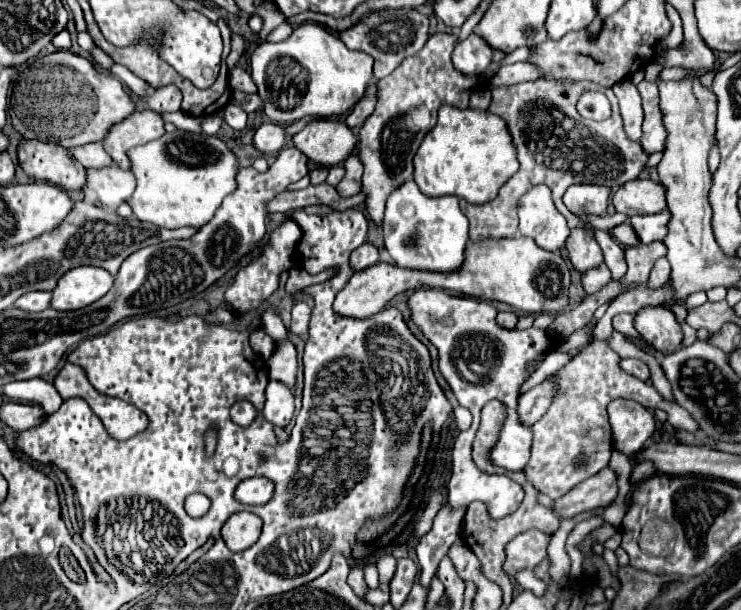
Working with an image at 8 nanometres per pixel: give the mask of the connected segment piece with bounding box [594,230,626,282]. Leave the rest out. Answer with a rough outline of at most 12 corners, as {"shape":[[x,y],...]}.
{"shape":[[594,230],[612,280],[626,276],[626,260],[622,248],[606,230]]}

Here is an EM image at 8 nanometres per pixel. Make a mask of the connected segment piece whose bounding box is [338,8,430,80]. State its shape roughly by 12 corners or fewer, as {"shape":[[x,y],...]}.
{"shape":[[416,8],[366,12],[338,36],[374,58],[374,78],[426,44]]}

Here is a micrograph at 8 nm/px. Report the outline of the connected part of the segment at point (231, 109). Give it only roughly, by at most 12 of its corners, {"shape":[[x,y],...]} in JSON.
{"shape":[[229,103],[223,111],[225,122],[234,130],[246,127],[248,115]]}

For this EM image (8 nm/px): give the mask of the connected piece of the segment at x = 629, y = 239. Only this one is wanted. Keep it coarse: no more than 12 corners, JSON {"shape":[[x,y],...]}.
{"shape":[[630,222],[612,228],[622,246],[638,246],[640,238]]}

